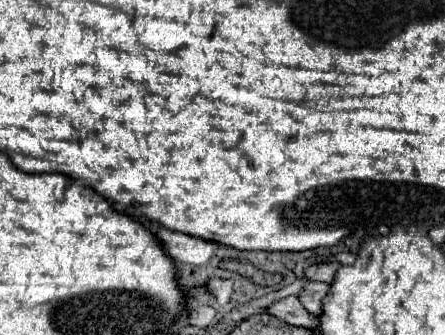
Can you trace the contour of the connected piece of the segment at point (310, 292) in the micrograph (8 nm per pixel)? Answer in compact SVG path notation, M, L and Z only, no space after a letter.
M307 282L305 286L303 286L303 290L297 294L297 298L301 300L301 304L303 304L303 308L309 312L309 314L313 314L313 316L319 316L321 314L321 300L323 300L323 296L327 294L327 284L323 284L323 282Z

